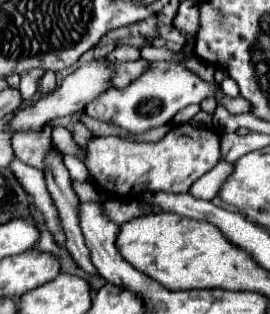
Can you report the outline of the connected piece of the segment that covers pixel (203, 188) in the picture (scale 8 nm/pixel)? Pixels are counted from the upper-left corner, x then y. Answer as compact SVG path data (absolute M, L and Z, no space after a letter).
M225 162L217 164L213 170L209 170L207 174L203 174L197 182L193 182L193 186L189 188L189 194L193 198L211 200L217 194L217 190L223 184L223 180L231 174L231 170L233 170L231 164L225 164Z

